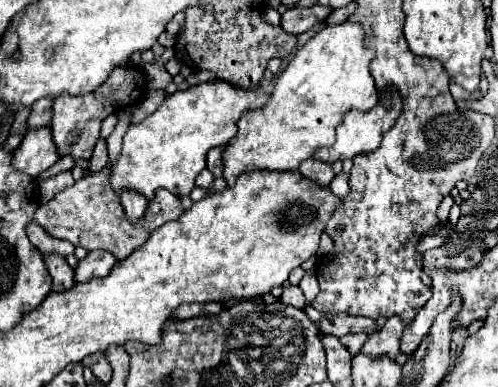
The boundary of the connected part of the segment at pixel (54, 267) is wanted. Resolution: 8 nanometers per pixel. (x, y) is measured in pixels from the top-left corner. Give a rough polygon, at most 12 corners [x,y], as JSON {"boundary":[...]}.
{"boundary":[[61,256],[45,258],[53,290],[65,292],[75,284],[75,272]]}

